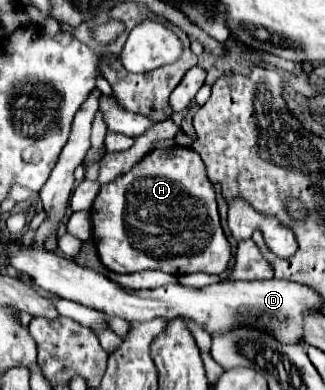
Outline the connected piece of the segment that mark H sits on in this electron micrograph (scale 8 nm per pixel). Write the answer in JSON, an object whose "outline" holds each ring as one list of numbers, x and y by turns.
{"outline":[[183,146,153,150,145,154,143,160,137,162,127,174,101,186,91,206,91,224,91,240,97,248,99,260,111,272,131,274,141,270,161,270,175,276,191,272,221,274,231,260,231,246,219,224,215,190,205,176,205,164,197,152]]}

